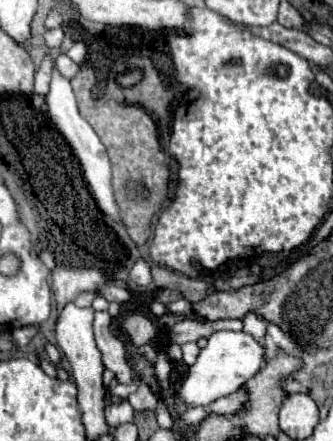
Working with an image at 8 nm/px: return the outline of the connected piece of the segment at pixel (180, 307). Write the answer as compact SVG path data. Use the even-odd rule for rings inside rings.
M188 300L170 302L170 304L166 304L166 308L168 308L170 312L180 312L180 314L184 314L186 318L194 318L194 320L200 320L198 316L194 316L194 314L192 314L192 310L190 310L190 302L188 302Z

